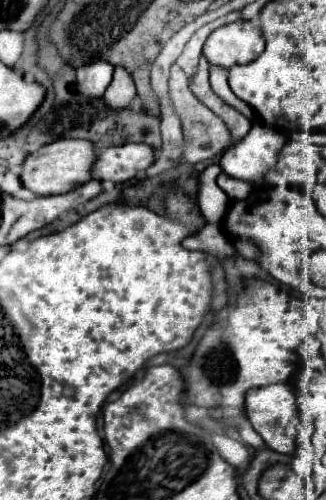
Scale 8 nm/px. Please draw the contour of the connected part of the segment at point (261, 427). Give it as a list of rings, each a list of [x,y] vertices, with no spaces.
[[[287,383],[269,385],[269,387],[257,387],[251,389],[245,395],[245,413],[251,421],[253,429],[263,437],[265,445],[277,453],[295,453],[295,437],[297,437],[297,425],[299,425],[299,409],[295,403],[295,389]]]

